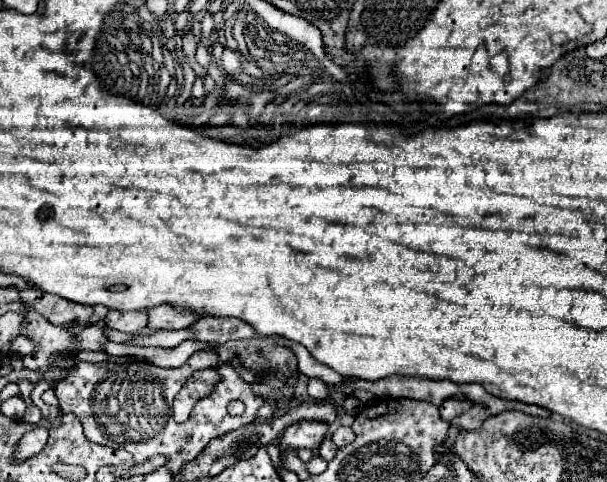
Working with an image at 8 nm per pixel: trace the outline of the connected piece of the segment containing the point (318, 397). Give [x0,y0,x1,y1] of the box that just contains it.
[307,377,329,401]

